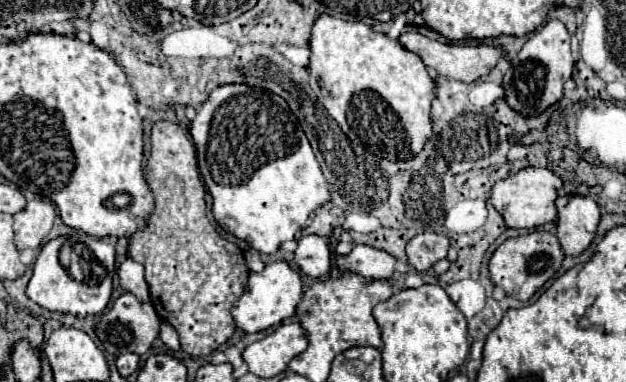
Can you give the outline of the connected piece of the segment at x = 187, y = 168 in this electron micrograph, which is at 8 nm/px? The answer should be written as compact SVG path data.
M156 121L152 127L152 151L150 159L146 163L144 175L146 183L154 195L154 211L148 219L148 223L138 229L130 237L128 255L136 263L144 265L146 281L150 285L150 297L152 305L162 321L168 321L180 337L180 347L196 357L210 355L216 351L222 343L226 343L232 333L236 331L234 319L232 319L232 307L240 299L242 291L248 283L248 267L244 263L242 249L216 233L214 225L210 223L206 215L206 201L204 201L204 185L200 181L198 163L196 163L196 147L192 137L178 125L170 121Z

